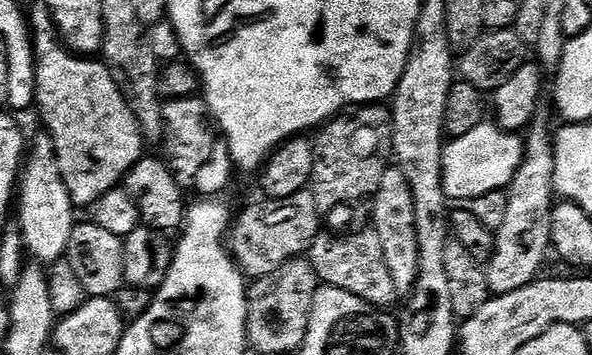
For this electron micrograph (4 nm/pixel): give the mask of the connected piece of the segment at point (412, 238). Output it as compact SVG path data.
M388 167L381 179L381 187L375 192L371 205L371 221L381 237L386 266L393 277L399 295L410 294L419 275L419 251L417 249L417 222L413 215L413 191L409 191L409 179L398 167Z

